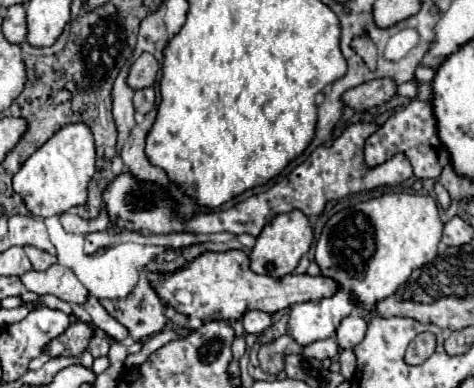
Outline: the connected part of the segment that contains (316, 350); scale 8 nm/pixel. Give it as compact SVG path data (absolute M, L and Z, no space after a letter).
M326 338L326 340L318 340L318 342L310 344L310 346L300 346L298 352L300 352L300 354L306 352L310 358L324 360L324 358L334 358L334 356L338 356L340 346L336 344L334 338Z

